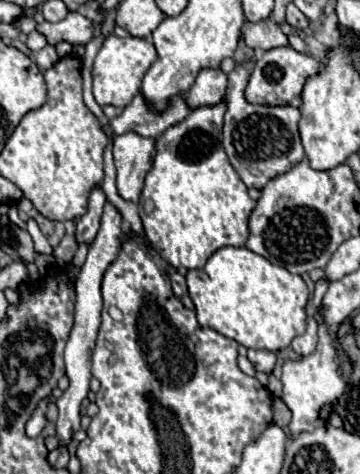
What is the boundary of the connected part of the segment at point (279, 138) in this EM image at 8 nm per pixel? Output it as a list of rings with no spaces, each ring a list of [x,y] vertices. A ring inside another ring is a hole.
[[[242,65],[228,75],[228,111],[224,115],[224,137],[222,145],[234,169],[246,187],[262,189],[270,179],[286,173],[296,163],[304,159],[304,147],[298,133],[300,111],[296,107],[270,107],[252,105],[244,99],[244,89],[248,83],[248,71]]]

